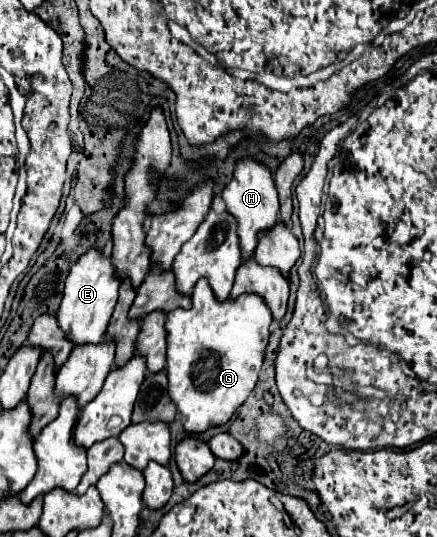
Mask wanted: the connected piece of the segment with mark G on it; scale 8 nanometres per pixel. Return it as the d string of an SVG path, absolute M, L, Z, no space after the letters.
M207 280L195 284L189 310L179 308L167 314L167 394L177 406L183 430L189 436L229 422L233 412L247 400L263 366L269 326L271 310L259 296L239 296L239 300L219 304Z

